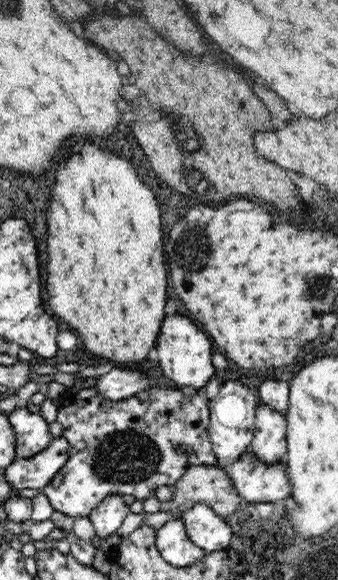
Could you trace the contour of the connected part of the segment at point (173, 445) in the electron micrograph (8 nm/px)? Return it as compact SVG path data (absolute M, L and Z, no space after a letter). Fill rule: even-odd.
M75 387L66 391L55 400L59 413L57 422L62 424L62 436L69 441L69 460L53 476L41 491L57 512L72 517L88 517L89 513L109 495L131 494L135 500L144 501L155 496L160 486L179 480L188 468L197 465L217 465L217 457L212 451L208 435L208 424L212 410L205 389L189 395L179 388L147 388L127 400L109 400L94 387L76 392Z

